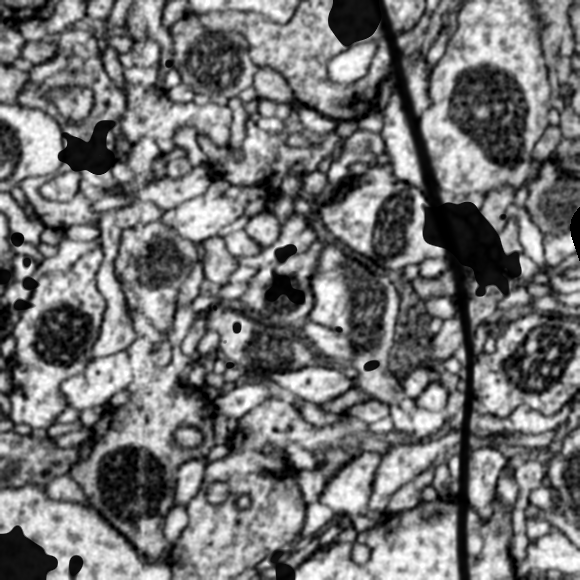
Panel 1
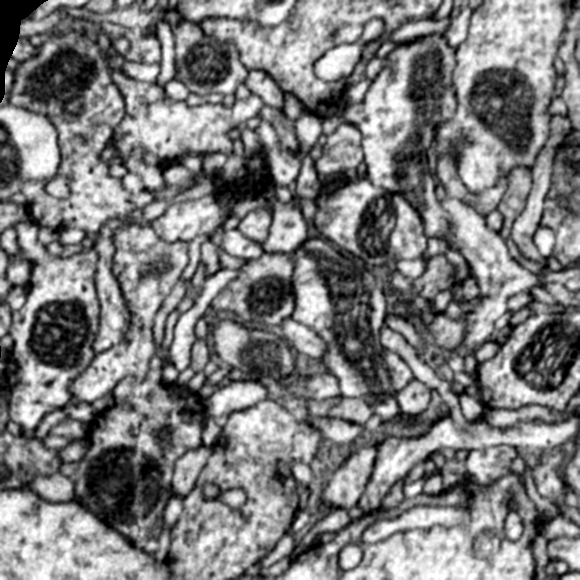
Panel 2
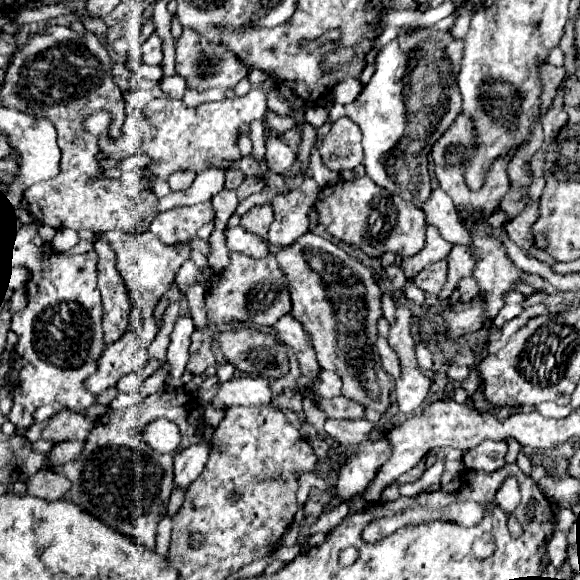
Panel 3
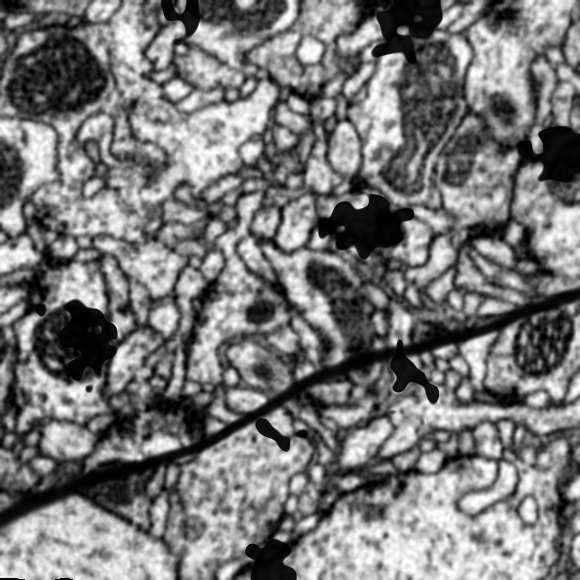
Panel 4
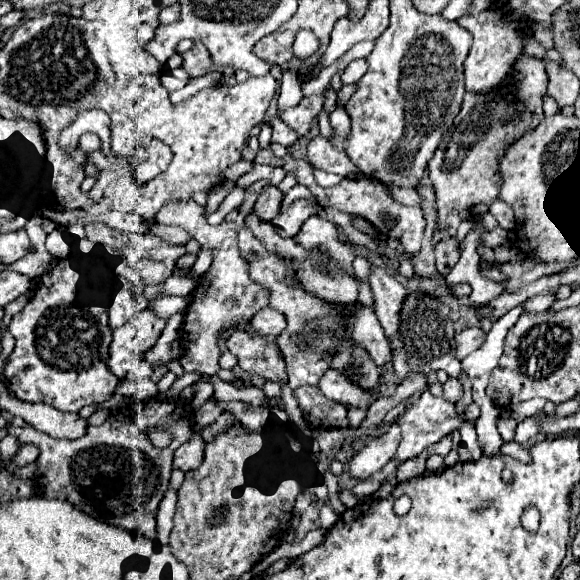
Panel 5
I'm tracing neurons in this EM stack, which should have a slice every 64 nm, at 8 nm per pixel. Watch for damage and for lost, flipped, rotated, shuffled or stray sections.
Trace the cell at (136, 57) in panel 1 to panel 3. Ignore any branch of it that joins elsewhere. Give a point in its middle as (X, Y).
(153, 48)

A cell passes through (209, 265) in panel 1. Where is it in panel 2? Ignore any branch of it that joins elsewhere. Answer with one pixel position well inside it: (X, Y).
(210, 255)

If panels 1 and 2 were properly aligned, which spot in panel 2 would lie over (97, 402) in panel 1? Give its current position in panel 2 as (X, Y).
(92, 403)

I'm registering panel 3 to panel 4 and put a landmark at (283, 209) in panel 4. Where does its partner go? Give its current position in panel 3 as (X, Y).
(280, 199)

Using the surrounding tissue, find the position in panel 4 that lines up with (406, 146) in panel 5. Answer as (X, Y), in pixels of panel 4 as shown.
(409, 156)

